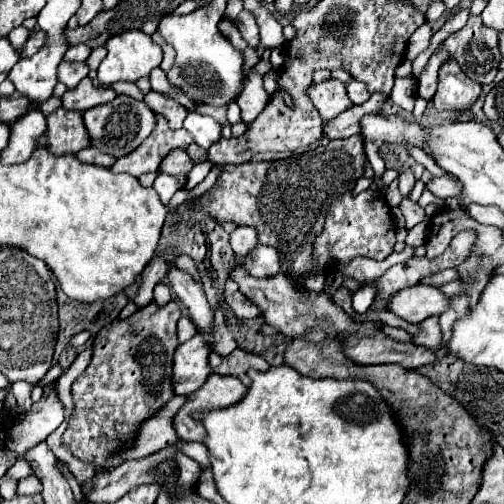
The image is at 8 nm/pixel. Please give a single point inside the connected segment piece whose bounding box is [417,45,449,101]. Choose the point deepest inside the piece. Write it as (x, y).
(427, 81)

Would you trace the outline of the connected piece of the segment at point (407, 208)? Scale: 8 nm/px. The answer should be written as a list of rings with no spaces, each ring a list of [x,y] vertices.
[[[409,199],[401,203],[401,211],[403,211],[403,217],[405,217],[405,229],[413,229],[417,223],[421,223],[425,219],[425,211]]]

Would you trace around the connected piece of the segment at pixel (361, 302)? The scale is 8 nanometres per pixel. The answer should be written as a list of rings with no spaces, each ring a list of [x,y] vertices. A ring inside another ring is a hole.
[[[375,283],[361,287],[361,291],[357,291],[357,293],[353,295],[353,309],[355,309],[357,313],[365,313],[365,311],[373,305],[375,297],[377,297],[377,285],[375,285]]]

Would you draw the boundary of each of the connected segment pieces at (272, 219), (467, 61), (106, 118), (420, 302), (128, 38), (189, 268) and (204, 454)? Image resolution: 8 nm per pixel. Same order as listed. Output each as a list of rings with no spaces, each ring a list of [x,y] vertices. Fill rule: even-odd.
[[[353,135],[349,139],[335,139],[327,145],[319,145],[313,151],[297,153],[279,161],[249,161],[243,165],[223,165],[213,189],[197,197],[195,205],[219,223],[233,221],[235,225],[255,227],[259,243],[279,249],[283,271],[293,269],[301,273],[313,265],[313,241],[323,229],[323,221],[331,207],[331,201],[341,197],[347,189],[355,187],[363,161],[367,161],[367,157],[363,151],[361,135]]]
[[[471,15],[467,25],[445,39],[445,49],[461,65],[463,73],[479,85],[493,83],[501,53],[495,29],[487,29],[479,15]]]
[[[117,95],[113,101],[105,105],[91,107],[83,113],[83,117],[85,117],[85,127],[89,131],[89,137],[91,137],[91,145],[115,157],[125,157],[127,153],[137,149],[157,125],[155,113],[143,101],[135,101],[127,95]]]
[[[415,285],[395,293],[387,303],[387,311],[407,323],[421,323],[431,315],[443,313],[447,299],[449,297],[445,297],[437,287]]]
[[[137,29],[111,37],[105,47],[107,57],[97,71],[97,81],[101,85],[111,85],[113,81],[137,81],[159,67],[163,57],[161,47],[153,43],[151,35]]]
[[[181,254],[175,258],[175,265],[181,269],[189,273],[198,283],[201,284],[199,272],[197,271],[197,267],[194,261],[187,255]]]
[[[178,440],[175,445],[182,453],[197,461],[202,468],[206,468],[206,464],[210,464],[209,452],[203,443]]]

